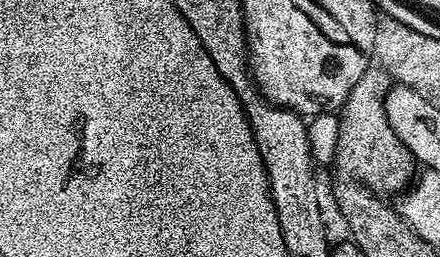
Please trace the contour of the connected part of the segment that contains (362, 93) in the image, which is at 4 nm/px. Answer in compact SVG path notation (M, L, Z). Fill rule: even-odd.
M372 66L352 86L352 94L348 94L346 103L337 117L338 149L333 149L332 156L338 159L345 175L351 180L365 184L375 194L398 192L402 194L409 189L415 179L416 161L414 155L396 138L392 126L388 126L388 114L384 110L386 92L392 87L392 81L381 67Z

